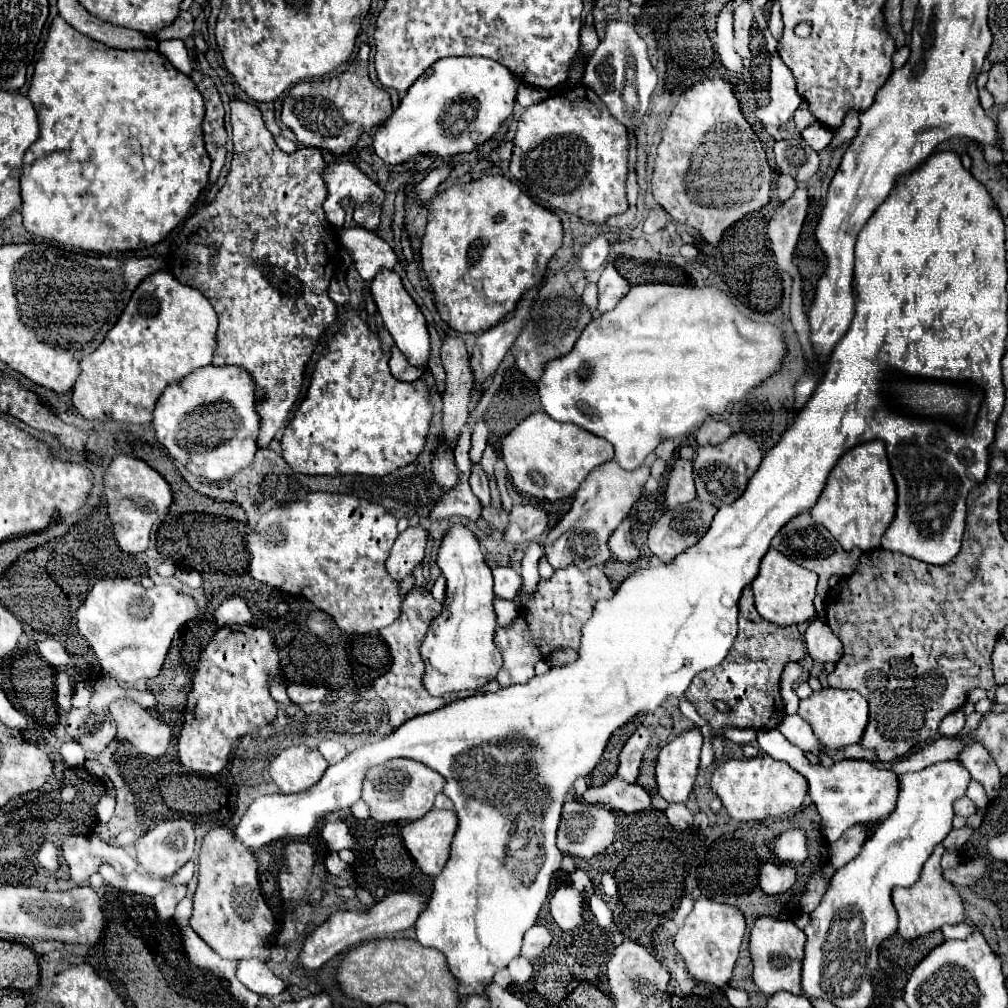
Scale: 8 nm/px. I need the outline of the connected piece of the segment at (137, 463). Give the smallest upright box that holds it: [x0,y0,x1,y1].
[105,455,173,553]

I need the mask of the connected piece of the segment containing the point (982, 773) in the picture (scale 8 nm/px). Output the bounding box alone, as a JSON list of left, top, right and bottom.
[959,745,1001,801]

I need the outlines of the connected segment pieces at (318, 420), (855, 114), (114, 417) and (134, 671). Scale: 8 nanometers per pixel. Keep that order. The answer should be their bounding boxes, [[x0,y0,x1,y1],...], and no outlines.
[[283,319,431,475],[831,109,859,149],[73,271,217,425],[77,579,199,683]]

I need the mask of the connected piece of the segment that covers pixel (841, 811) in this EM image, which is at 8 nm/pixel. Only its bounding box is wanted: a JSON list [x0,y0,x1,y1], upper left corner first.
[757,729,897,841]

